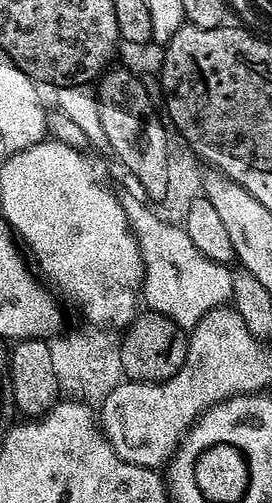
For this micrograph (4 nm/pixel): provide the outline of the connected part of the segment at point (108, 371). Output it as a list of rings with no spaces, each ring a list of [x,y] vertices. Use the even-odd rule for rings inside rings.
[[[88,328],[88,331],[76,330],[53,337],[49,341],[50,358],[53,371],[57,375],[60,389],[70,396],[87,396],[86,394],[106,394],[123,381],[121,352],[116,347],[115,339],[100,328]]]

